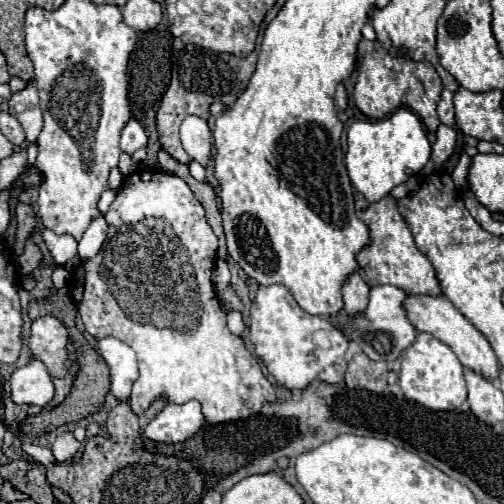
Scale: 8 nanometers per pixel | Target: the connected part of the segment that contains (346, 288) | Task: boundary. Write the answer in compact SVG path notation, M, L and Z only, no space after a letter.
M357 272L349 274L349 278L341 288L343 304L345 304L343 310L351 316L363 312L363 308L367 308L367 292L369 292L369 286L365 284L365 280Z

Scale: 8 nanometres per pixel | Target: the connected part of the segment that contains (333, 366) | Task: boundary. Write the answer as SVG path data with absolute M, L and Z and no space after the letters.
M259 286L249 318L249 336L255 346L255 354L265 362L267 370L281 386L289 390L303 390L317 378L329 384L343 380L347 368L347 338L327 318L311 316L301 310L287 288Z

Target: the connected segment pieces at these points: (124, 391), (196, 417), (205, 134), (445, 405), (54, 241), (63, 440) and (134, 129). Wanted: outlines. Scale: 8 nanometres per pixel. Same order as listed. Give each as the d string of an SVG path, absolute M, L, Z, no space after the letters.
M103 338L99 340L97 350L111 368L111 394L121 402L129 402L131 386L139 378L133 348L129 348L121 340Z
M189 400L185 404L169 404L149 422L143 434L153 442L185 442L205 422L201 404L197 400Z
M187 116L181 124L181 142L193 160L199 160L203 166L207 166L213 146L213 134L207 126L207 120L199 116Z
M419 332L413 344L403 352L399 386L409 400L415 400L431 410L455 410L467 400L467 386L459 358L447 344L427 332Z
M47 228L41 230L41 236L43 236L55 264L63 266L67 260L71 260L77 254L77 242L71 240L71 236L57 236Z
M63 432L63 434L59 434L57 440L53 442L51 450L53 450L53 456L55 456L57 462L69 462L69 460L77 454L79 446L81 446L81 444L73 438L71 432Z
M129 120L127 126L121 132L121 142L119 142L121 150L127 154L133 154L139 148L147 146L147 134L143 130L143 126L137 120Z

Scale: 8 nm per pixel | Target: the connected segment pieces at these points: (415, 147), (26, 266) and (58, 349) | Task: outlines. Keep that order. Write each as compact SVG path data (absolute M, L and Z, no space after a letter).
M399 108L383 120L353 122L347 130L347 144L349 150L345 156L345 166L349 178L369 202L381 200L395 186L417 174L431 156L431 144L427 140L423 122L409 108Z
M27 240L25 252L17 260L17 268L21 274L31 274L39 264L41 264L41 250L31 240Z
M41 316L31 322L29 348L33 358L41 360L51 378L67 376L67 330L55 316Z

